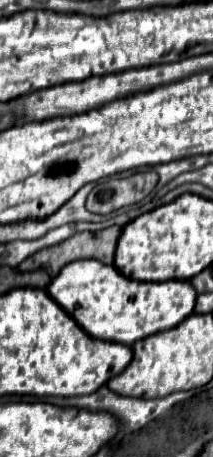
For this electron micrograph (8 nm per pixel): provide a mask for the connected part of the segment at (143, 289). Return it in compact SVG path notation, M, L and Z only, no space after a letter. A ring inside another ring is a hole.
M79 259L63 267L63 271L51 281L47 293L73 315L91 337L123 345L133 345L157 331L179 325L193 313L197 301L197 291L189 281L135 281L119 275L113 265L99 263L97 259Z

